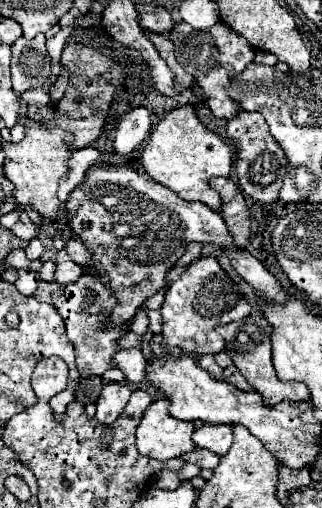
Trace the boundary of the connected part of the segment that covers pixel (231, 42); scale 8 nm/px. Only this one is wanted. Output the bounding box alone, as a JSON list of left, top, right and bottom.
[171,22,255,120]

